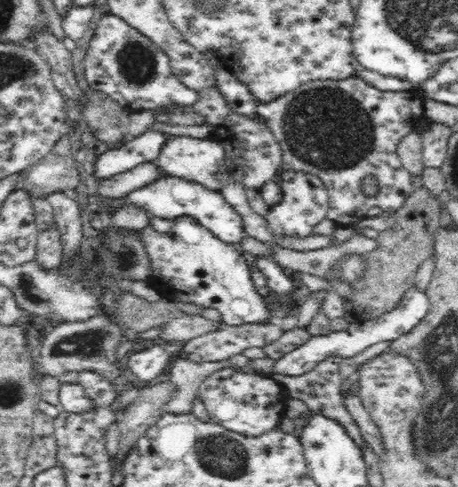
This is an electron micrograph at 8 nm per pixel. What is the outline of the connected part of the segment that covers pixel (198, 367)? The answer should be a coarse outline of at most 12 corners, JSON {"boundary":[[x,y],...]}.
{"boundary":[[243,355],[195,363],[182,357],[170,363],[177,393],[167,413],[192,413],[199,384],[208,375],[235,366],[250,367]]}

